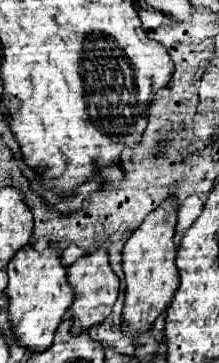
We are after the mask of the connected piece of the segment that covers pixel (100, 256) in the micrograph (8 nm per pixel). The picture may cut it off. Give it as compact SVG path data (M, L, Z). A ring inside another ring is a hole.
M98 249L90 255L80 257L72 267L68 267L68 283L74 289L74 303L70 305L70 317L72 317L70 331L72 335L78 335L94 325L100 325L110 315L112 305L118 299L120 281L108 263L108 251Z

